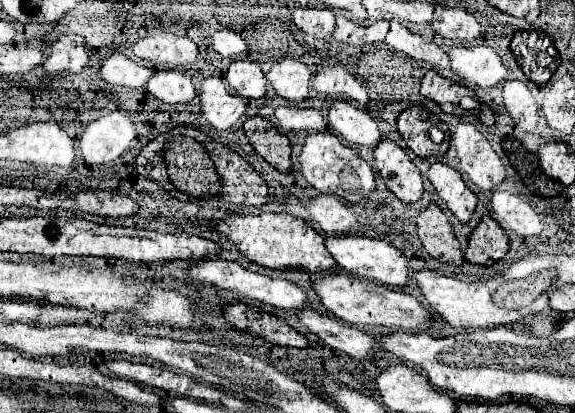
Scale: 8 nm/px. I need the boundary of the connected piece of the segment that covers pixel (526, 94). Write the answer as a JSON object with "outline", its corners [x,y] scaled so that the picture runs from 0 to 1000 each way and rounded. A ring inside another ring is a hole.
{"outline":[[[894,191],[894,196],[880,196],[877,201],[877,254],[880,259],[887,259],[890,264],[890,274],[897,274],[894,283],[901,283],[901,303],[911,312],[911,317],[932,317],[932,303],[936,303],[936,293],[932,293],[932,269],[936,269],[936,259],[932,259],[932,249],[929,249],[932,240],[929,240],[929,230],[925,230],[925,220],[908,201],[908,196],[901,196],[901,191]],[[918,254],[922,254],[922,264],[918,264]],[[911,278],[911,288],[918,288],[915,298],[904,288]]]}

